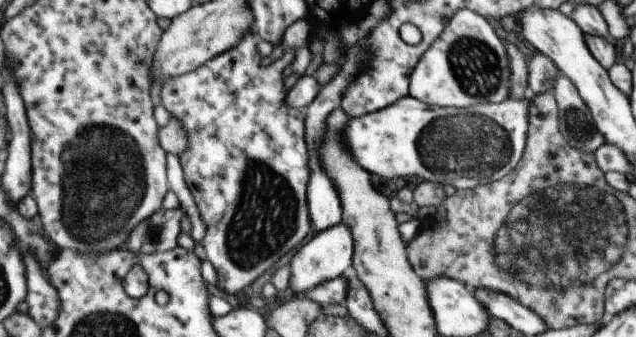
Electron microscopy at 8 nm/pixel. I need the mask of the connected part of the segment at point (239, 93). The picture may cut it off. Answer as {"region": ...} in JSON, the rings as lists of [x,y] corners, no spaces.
{"region":[[[308,19],[286,27],[285,52],[266,67],[258,65],[258,53],[252,43],[254,31],[248,29],[229,51],[222,51],[181,77],[162,82],[160,102],[171,117],[176,117],[189,140],[188,149],[177,157],[186,188],[206,225],[200,250],[216,272],[217,287],[236,296],[258,275],[270,269],[284,253],[302,243],[310,231],[308,204],[305,200],[309,183],[309,163],[305,147],[304,111],[287,108],[282,89],[282,73],[294,60],[294,51],[307,46],[312,36]]]}

